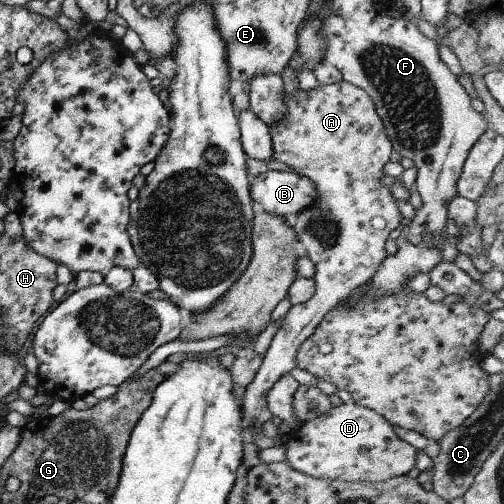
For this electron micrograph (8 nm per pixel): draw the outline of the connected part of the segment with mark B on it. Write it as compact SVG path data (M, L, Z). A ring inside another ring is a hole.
M266 171L249 181L249 196L265 213L292 219L315 200L309 178L286 171Z

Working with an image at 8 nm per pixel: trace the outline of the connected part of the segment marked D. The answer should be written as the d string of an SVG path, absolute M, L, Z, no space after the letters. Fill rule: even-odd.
M351 401L339 404L290 431L285 441L285 462L317 479L379 483L405 475L415 467L417 449L397 436L381 415Z

